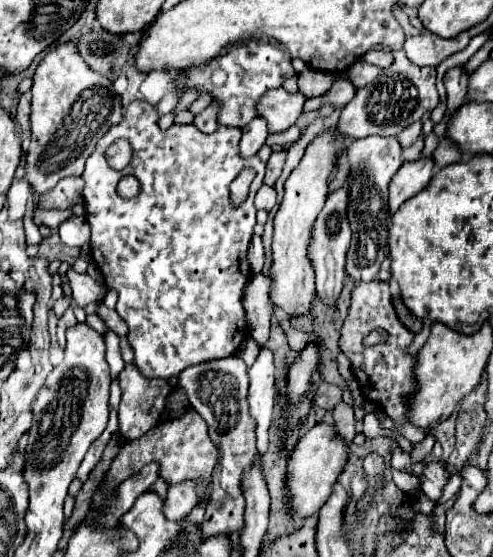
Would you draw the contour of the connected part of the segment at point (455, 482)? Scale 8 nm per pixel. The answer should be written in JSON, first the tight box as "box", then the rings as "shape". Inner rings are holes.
{"box":[436,471,462,505],"shape":[[[458,471],[456,474],[452,475],[449,479],[446,487],[444,488],[442,497],[439,499],[438,503],[436,505],[442,504],[451,498],[453,498],[460,490],[462,481],[462,474],[460,471]]]}

